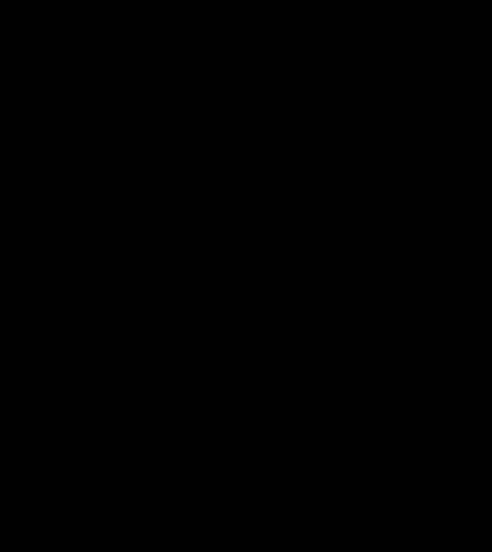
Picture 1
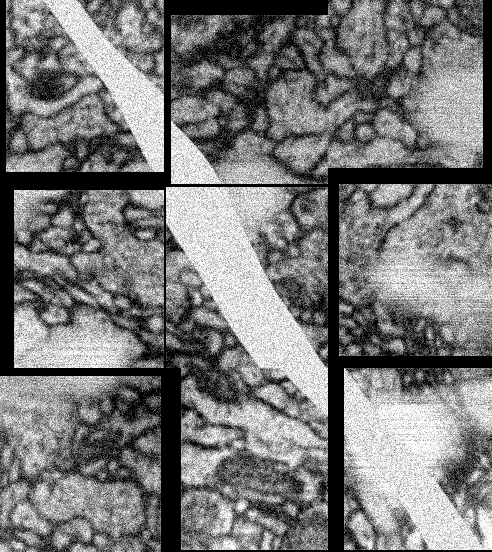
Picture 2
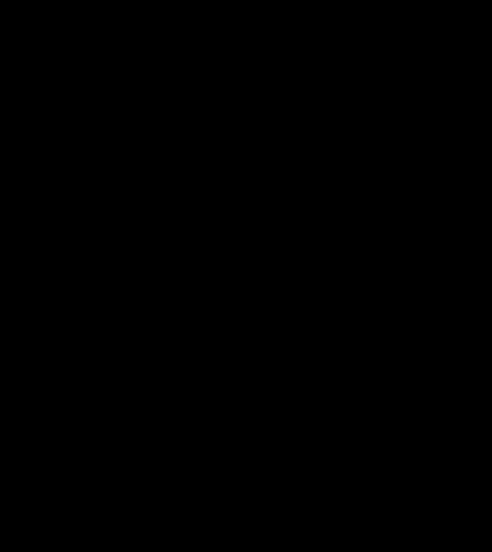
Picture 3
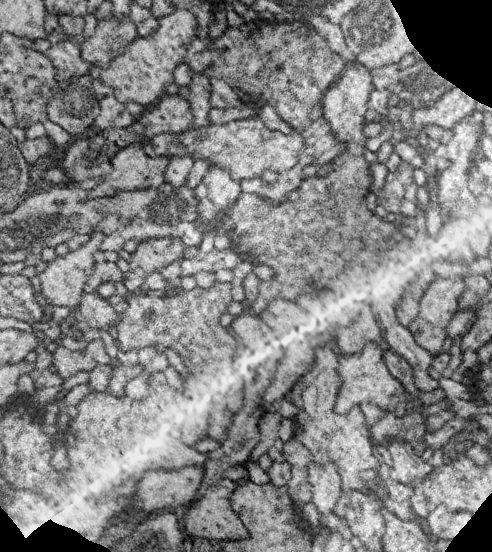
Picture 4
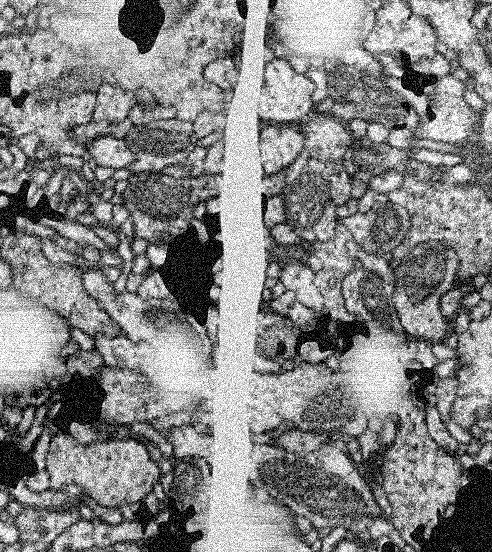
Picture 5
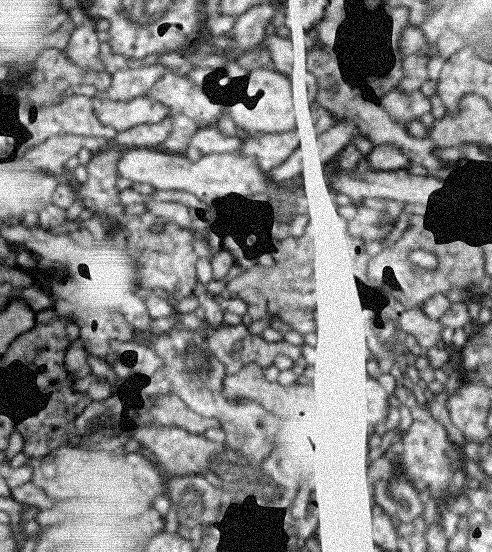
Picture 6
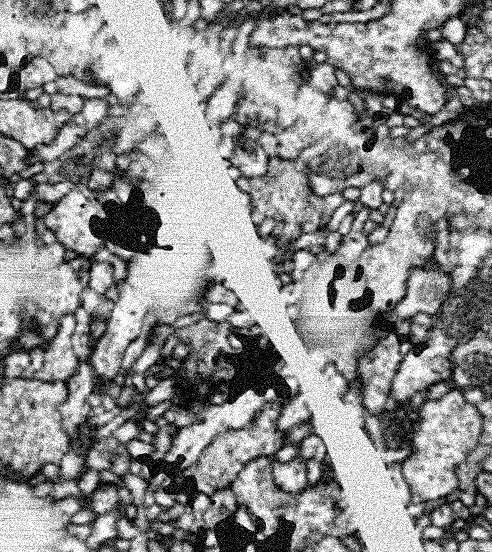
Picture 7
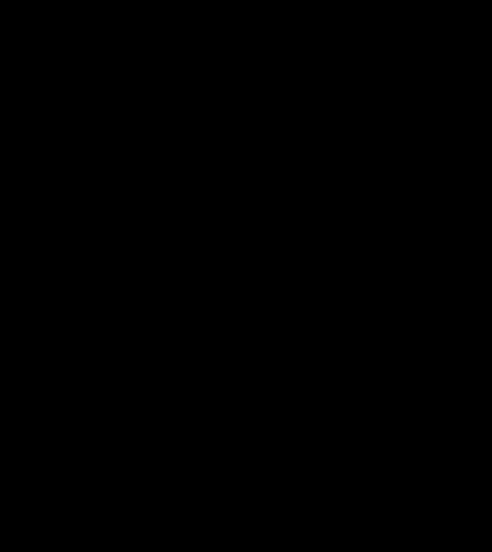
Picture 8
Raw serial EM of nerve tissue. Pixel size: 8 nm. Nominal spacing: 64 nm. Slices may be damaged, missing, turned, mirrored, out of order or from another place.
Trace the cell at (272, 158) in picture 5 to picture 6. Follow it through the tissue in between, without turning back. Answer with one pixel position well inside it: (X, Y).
(271, 149)

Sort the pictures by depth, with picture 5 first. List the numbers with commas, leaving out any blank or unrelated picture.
5, 7, 6, 2, 4

